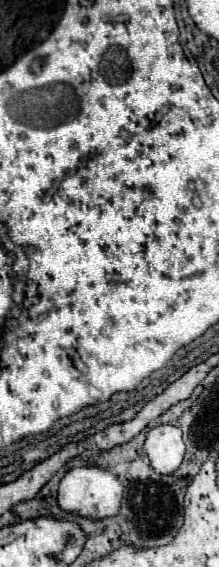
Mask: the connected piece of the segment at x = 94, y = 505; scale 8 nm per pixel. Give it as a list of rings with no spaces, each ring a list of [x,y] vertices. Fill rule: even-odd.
[[[73,467],[65,473],[61,479],[59,491],[57,491],[57,501],[59,507],[69,511],[69,513],[79,513],[91,519],[103,519],[111,517],[119,511],[123,499],[123,483],[117,475],[113,475],[109,469],[103,467]]]

